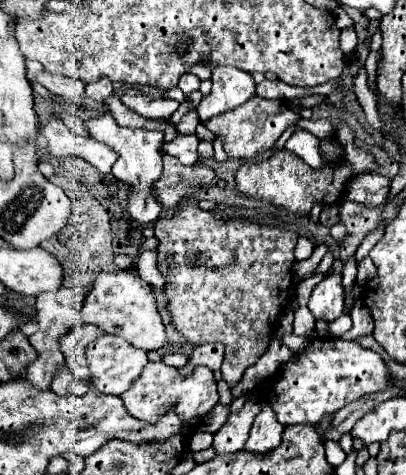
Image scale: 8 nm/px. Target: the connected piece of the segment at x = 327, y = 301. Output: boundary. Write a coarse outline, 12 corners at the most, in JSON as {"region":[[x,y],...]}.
{"region":[[326,276],[308,302],[314,318],[332,322],[344,312],[342,276]]}

